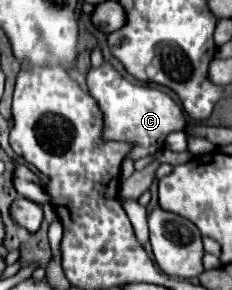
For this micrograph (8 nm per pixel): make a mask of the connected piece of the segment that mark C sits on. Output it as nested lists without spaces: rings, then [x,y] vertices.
[[[104,60],[98,68],[90,68],[88,88],[90,96],[98,100],[98,106],[106,116],[106,138],[132,142],[134,152],[130,152],[130,158],[134,160],[162,150],[164,140],[170,132],[186,128],[186,116],[182,108],[168,94],[150,86],[132,84],[108,60]]]

